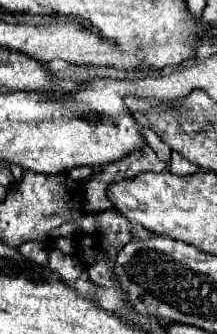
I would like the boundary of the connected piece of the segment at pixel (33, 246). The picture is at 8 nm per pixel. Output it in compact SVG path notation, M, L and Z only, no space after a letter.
M28 241L28 243L20 245L18 251L24 253L24 257L32 259L34 263L40 263L40 265L46 265L46 263L48 263L48 251L46 251L46 247L44 247L42 243L38 243L38 241Z

